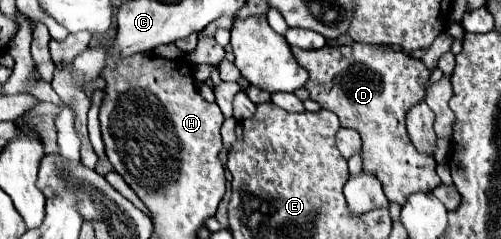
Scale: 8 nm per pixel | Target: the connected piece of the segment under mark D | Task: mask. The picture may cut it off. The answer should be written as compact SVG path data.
M353 43L349 47L325 45L315 51L291 47L291 51L299 65L309 71L305 87L311 93L311 99L323 109L333 111L339 117L341 127L359 131L363 139L363 169L381 181L389 201L403 205L411 193L431 193L441 185L435 171L435 157L419 153L405 127L409 107L425 99L423 83L429 77L429 71L425 71L425 65L419 59L411 59L407 53L393 51L387 45L365 43Z

